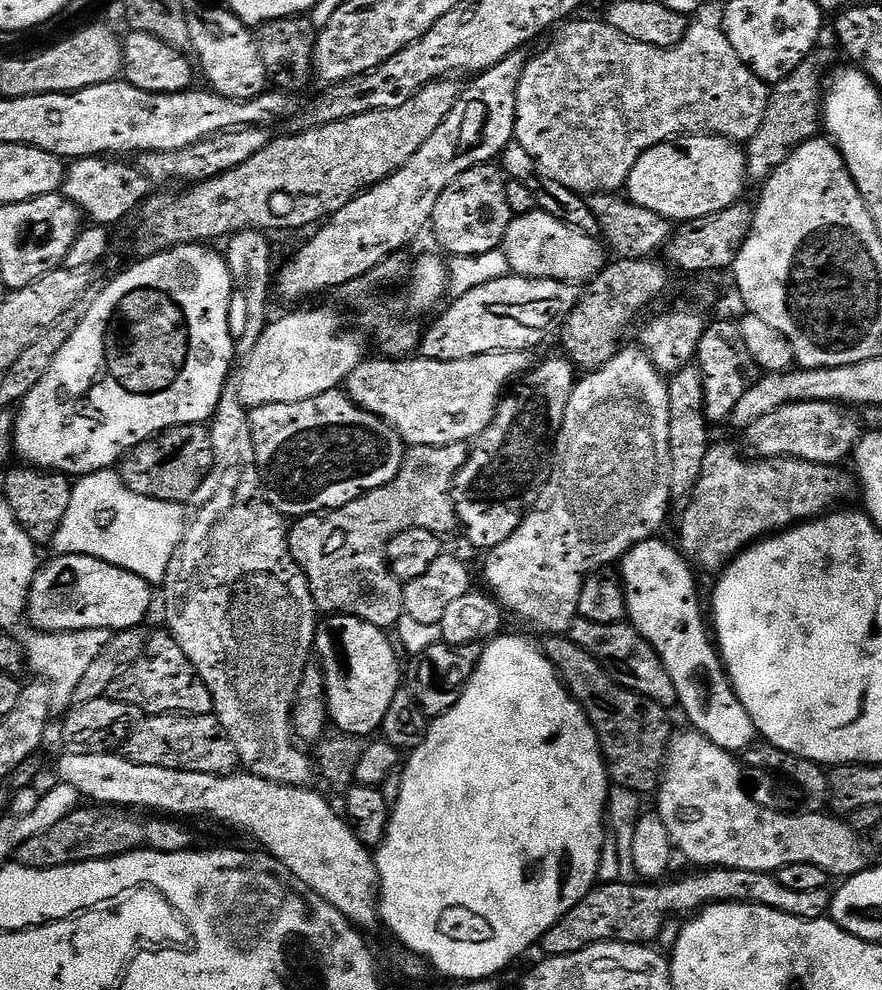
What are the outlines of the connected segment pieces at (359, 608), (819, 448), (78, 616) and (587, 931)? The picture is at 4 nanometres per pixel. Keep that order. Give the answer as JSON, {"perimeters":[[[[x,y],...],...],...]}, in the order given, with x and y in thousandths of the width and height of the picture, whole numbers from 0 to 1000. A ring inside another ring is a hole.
{"perimeters":[[[[520,448],[501,451],[467,451],[458,457],[451,479],[438,491],[429,491],[387,513],[368,515],[356,521],[341,521],[327,534],[327,555],[333,567],[350,585],[351,596],[362,617],[367,620],[405,622],[424,632],[443,635],[458,621],[458,596],[448,584],[422,586],[422,566],[434,567],[440,546],[461,533],[482,533],[505,539],[518,532],[517,515],[512,507],[515,486],[524,473],[527,454]]],[[[910,404],[908,408],[889,408],[875,416],[868,416],[865,420],[858,420],[856,424],[847,429],[844,440],[848,448],[854,453],[856,460],[862,463],[897,463],[900,465],[913,465],[924,469],[937,469],[940,471],[951,470],[951,465],[957,460],[965,458],[971,445],[977,439],[977,433],[956,416],[956,411],[938,404]]],[[[105,562],[62,563],[49,571],[36,583],[36,593],[32,596],[29,622],[37,634],[46,638],[88,639],[103,634],[122,634],[128,639],[141,638],[144,634],[158,635],[159,629],[168,622],[172,614],[173,591],[168,590],[156,580],[138,576],[128,570],[116,568]]],[[[806,875],[786,881],[789,881],[786,885],[759,888],[753,891],[759,893],[749,892],[747,895],[739,891],[685,891],[672,896],[641,925],[624,935],[624,939],[619,939],[619,943],[610,952],[611,957],[617,957],[616,965],[636,966],[666,958],[669,954],[686,952],[734,955],[747,943],[753,928],[761,921],[785,923],[813,911],[863,913],[897,925],[913,927],[933,926],[943,911],[943,901],[938,896],[927,899],[896,899],[895,896],[887,895],[887,891],[882,891],[874,881]]]]}

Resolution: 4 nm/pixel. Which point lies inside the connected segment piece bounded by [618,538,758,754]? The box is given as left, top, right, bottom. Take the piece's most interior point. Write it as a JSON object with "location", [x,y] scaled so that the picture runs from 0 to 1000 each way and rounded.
{"location":[752,612]}

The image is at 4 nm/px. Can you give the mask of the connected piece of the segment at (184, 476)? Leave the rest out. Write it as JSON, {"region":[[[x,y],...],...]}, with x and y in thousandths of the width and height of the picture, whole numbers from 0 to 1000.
{"region":[[[203,428],[146,453],[134,469],[136,486],[152,499],[209,509],[228,496],[238,472],[237,433],[231,428]]]}

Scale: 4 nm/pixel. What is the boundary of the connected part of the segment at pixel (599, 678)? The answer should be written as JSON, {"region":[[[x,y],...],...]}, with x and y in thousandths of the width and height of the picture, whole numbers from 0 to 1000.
{"region":[[[621,640],[616,644],[617,662],[630,674],[639,694],[658,710],[676,739],[690,789],[724,802],[738,801],[745,795],[760,746],[759,720],[746,709],[706,695],[670,661],[656,655],[643,641]]]}

